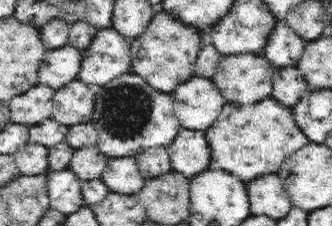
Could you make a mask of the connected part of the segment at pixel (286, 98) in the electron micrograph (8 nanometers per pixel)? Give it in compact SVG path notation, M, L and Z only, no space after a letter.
M276 67L272 78L272 96L284 106L295 106L301 96L308 91L308 84L297 67Z

